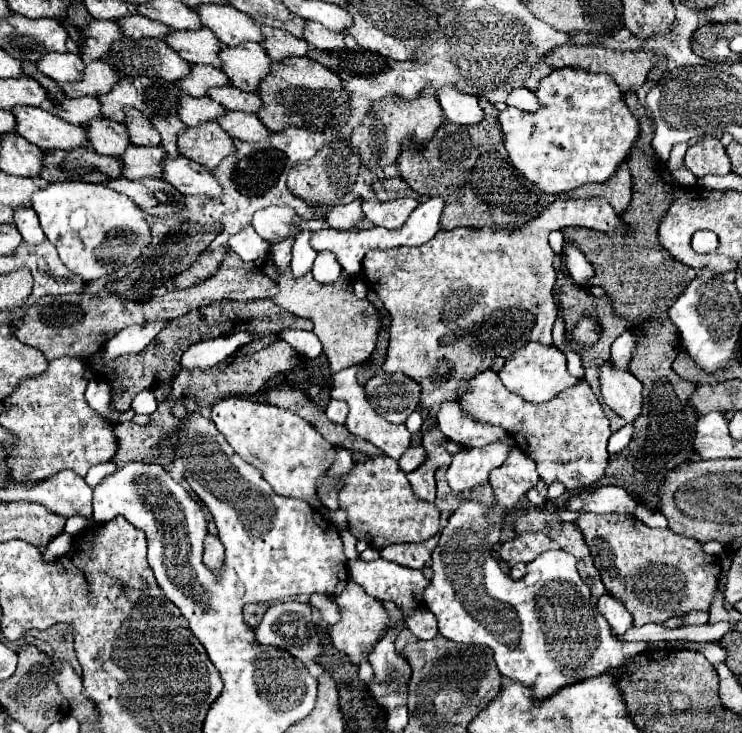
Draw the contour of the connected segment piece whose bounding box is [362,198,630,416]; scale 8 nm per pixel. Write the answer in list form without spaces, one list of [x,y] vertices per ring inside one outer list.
[[[586,198],[586,199],[568,199],[556,200],[544,208],[544,212],[536,218],[532,218],[528,224],[522,226],[498,226],[498,228],[454,228],[454,230],[440,230],[430,242],[422,244],[422,246],[398,246],[392,250],[372,250],[364,256],[362,266],[364,266],[364,276],[368,278],[368,286],[372,286],[372,290],[376,290],[376,294],[380,296],[380,300],[384,302],[386,310],[390,312],[392,318],[392,326],[390,326],[390,346],[386,352],[386,360],[382,364],[384,372],[404,372],[410,378],[414,378],[416,382],[420,382],[422,386],[422,406],[430,410],[432,416],[436,416],[436,410],[440,406],[440,402],[444,402],[444,398],[458,398],[458,388],[464,380],[468,380],[470,376],[484,372],[490,368],[490,362],[494,360],[494,356],[510,356],[514,350],[524,348],[528,342],[544,342],[544,344],[552,344],[552,326],[556,320],[556,304],[552,300],[552,286],[556,280],[556,272],[554,272],[554,252],[548,244],[548,234],[555,230],[561,230],[563,226],[584,226],[584,228],[592,228],[592,230],[600,230],[600,232],[620,232],[620,234],[628,234],[630,226],[614,212],[614,208],[608,204],[606,198]]]

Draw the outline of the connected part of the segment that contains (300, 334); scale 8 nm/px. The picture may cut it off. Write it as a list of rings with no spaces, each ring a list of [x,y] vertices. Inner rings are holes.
[[[278,330],[276,336],[284,342],[288,342],[298,354],[304,354],[308,358],[316,358],[322,352],[322,342],[318,340],[318,336],[314,332],[306,332],[306,330]]]

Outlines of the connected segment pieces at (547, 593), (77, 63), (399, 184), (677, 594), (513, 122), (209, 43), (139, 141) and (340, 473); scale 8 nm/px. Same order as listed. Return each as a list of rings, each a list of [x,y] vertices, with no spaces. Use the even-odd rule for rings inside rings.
[[[514,448],[510,450],[506,462],[492,470],[490,484],[496,494],[496,508],[484,508],[482,504],[464,500],[460,508],[450,516],[448,526],[440,534],[438,548],[432,554],[432,584],[424,592],[426,608],[438,618],[438,632],[454,642],[468,644],[476,642],[482,646],[488,646],[494,654],[496,666],[502,676],[510,680],[520,680],[534,688],[534,694],[538,698],[546,698],[548,694],[554,694],[560,690],[560,686],[580,682],[592,676],[600,676],[612,666],[620,666],[620,662],[628,662],[632,654],[642,652],[648,648],[646,642],[618,642],[616,636],[612,636],[612,630],[602,614],[598,614],[596,606],[592,604],[590,588],[580,580],[576,570],[576,558],[564,550],[544,552],[536,558],[536,562],[528,564],[528,572],[520,580],[510,580],[504,572],[500,572],[500,566],[493,557],[490,548],[492,544],[499,542],[502,532],[502,520],[506,512],[522,498],[526,496],[528,488],[538,484],[536,464],[532,458],[528,458],[522,450]]]
[[[46,52],[36,66],[42,74],[56,82],[74,82],[84,70],[84,62],[72,52]]]
[[[384,178],[382,184],[380,184],[380,180],[376,180],[372,184],[372,190],[376,192],[378,200],[382,200],[382,202],[394,200],[394,198],[402,198],[402,196],[410,196],[414,200],[420,198],[412,188],[408,188],[408,184],[402,178]]]
[[[580,514],[576,520],[576,526],[584,532],[586,544],[592,552],[594,564],[600,570],[602,582],[606,590],[620,598],[622,604],[628,608],[628,612],[634,616],[636,626],[644,624],[664,624],[668,618],[684,616],[690,610],[696,612],[708,612],[712,598],[718,590],[718,578],[720,578],[720,558],[714,554],[706,554],[698,540],[680,536],[672,532],[670,528],[648,528],[642,522],[638,522],[634,516],[626,514]]]
[[[558,68],[540,80],[534,94],[540,104],[536,112],[524,112],[508,106],[504,112],[500,112],[498,122],[504,148],[508,152],[508,162],[520,172],[520,176],[524,176],[544,194],[562,194],[584,184],[606,182],[628,158],[634,142],[640,136],[640,122],[624,104],[622,92],[610,74],[594,74],[582,68]]]
[[[170,30],[166,36],[162,36],[162,40],[176,50],[186,62],[192,64],[212,64],[216,68],[220,68],[220,58],[218,58],[218,50],[220,50],[220,42],[218,38],[208,30]]]
[[[124,108],[126,120],[124,126],[128,130],[128,138],[136,146],[160,146],[160,134],[158,130],[150,124],[150,120],[140,114],[136,108]]]
[[[336,448],[336,458],[334,458],[334,464],[332,468],[328,470],[328,474],[332,478],[344,478],[344,474],[348,474],[348,470],[354,466],[354,460],[352,460],[352,452],[346,450],[346,448]]]

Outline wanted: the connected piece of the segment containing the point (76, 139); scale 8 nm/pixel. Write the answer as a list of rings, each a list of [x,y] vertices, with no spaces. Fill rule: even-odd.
[[[14,106],[12,114],[16,118],[16,132],[42,150],[68,150],[86,144],[86,130],[82,126],[68,124],[42,108]]]

